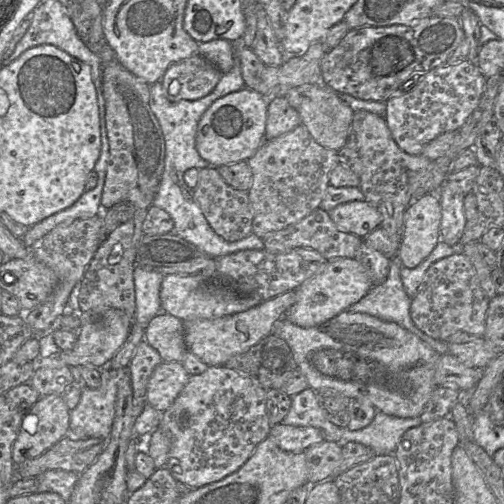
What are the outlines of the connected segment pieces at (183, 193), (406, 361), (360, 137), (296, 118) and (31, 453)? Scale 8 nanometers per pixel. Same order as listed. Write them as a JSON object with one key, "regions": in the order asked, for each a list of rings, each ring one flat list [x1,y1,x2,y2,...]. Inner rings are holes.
{"regions":[[[235,53,235,64,233,68,225,73,222,74,220,81,214,88,214,90,208,94,207,96,200,98,198,100,180,100,178,102,172,102,168,100,168,98,165,95,165,91,163,89,163,86,160,81,154,83,150,87,150,107,153,111,155,117,157,118,159,125,161,127,164,140,165,140,165,162,164,162,164,171,162,174,162,178,160,181,160,185,158,188,158,191,154,197,154,200,152,202,153,206,159,207,163,210,165,210,169,215,172,217,174,221,174,228,172,232,174,234,177,234,178,236,182,237,183,239,187,240,188,242,194,244,196,247,198,247,201,251,206,253,207,255,218,258,224,255,228,255,240,250,260,250,264,249,264,241,263,239,259,238,255,234,251,233,247,237,234,241,234,242,228,242,224,240,222,237,220,237,218,234,214,232,214,230,209,225,208,221,206,220,202,210,200,209,199,205,196,203,194,199,194,191,190,187,188,187,184,181,184,173,190,169,190,168,197,168,202,169,209,167,210,164,204,160,198,153,196,149,196,134,197,134,197,128,198,123,204,114,204,112,219,98,222,98,232,92,236,92,244,88,245,83,242,78,242,72,241,72,241,66,240,61,236,57]],[[346,310,325,323,310,328,297,326,282,317,274,323,271,334,289,345,297,370,306,377,310,389,332,389,352,400,367,399,377,411,387,415,400,418,420,416,437,388,435,372,441,355,414,333,395,322]],[[359,110,353,113,347,141,338,151,338,161,359,177,359,188,364,200,382,216,380,226,388,232,392,240,401,243,404,214,413,202,413,194,420,187,421,178,434,168,434,160,422,155,407,154,394,141,384,117]],[[271,97,268,103,265,140,277,138,301,125,301,118,285,97]],[[60,394,41,396,29,413,38,419,37,430,30,434,21,423,21,429,12,447,15,465,35,458,69,435,70,409]]]}

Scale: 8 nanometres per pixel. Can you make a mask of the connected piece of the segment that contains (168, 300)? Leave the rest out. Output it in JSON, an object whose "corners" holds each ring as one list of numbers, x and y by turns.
{"corners":[[170,274,163,278,160,289,161,310,183,322,195,319,215,319,246,311,263,300,258,297,238,295,226,289,213,287,203,274]]}

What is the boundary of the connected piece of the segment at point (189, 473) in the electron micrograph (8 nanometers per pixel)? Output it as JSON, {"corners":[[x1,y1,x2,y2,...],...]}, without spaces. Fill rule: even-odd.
{"corners":[[209,366,202,374,189,376,178,397,162,413,159,425,171,440,165,467,172,476,194,489,217,482,243,466,256,446,269,436,271,424,266,412,266,393,267,390,252,379,226,366]]}

